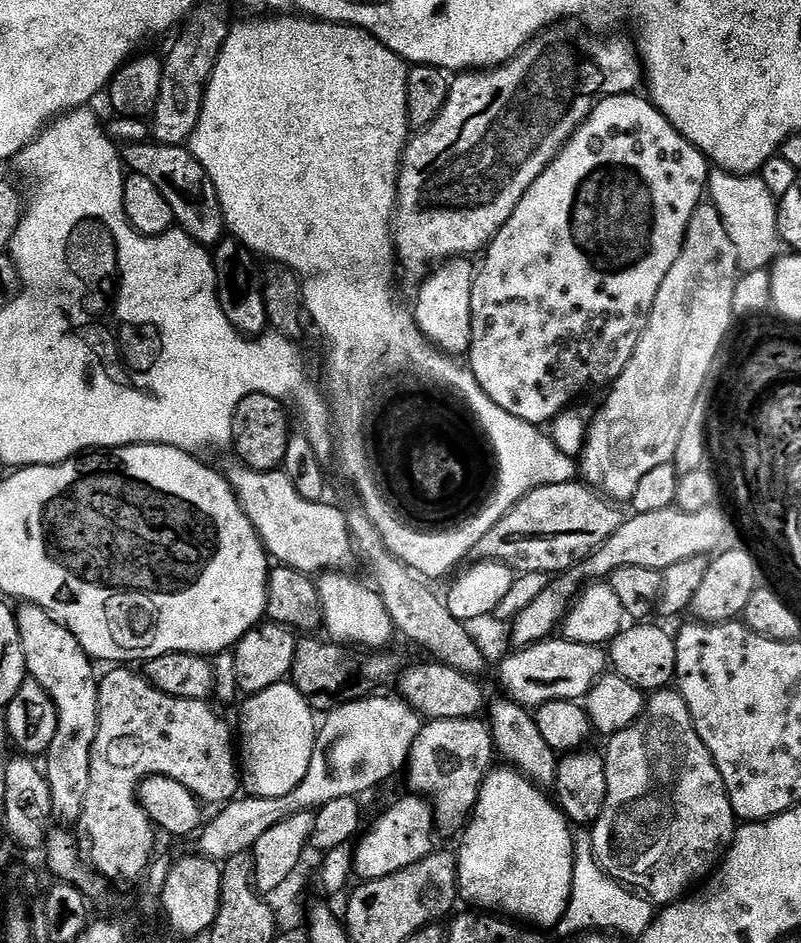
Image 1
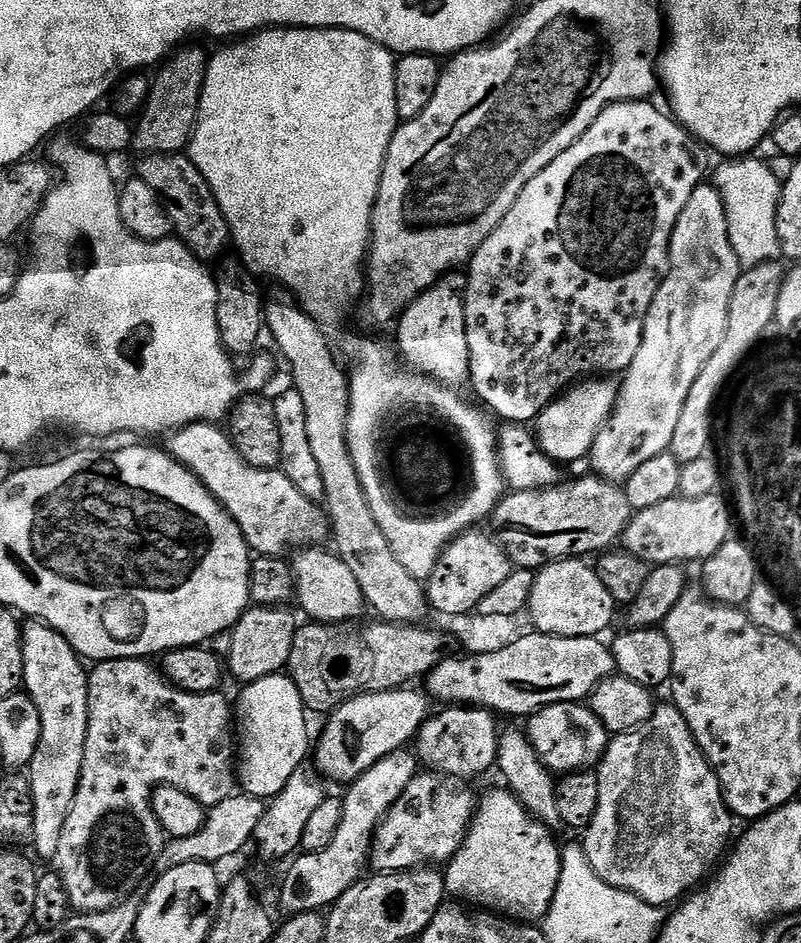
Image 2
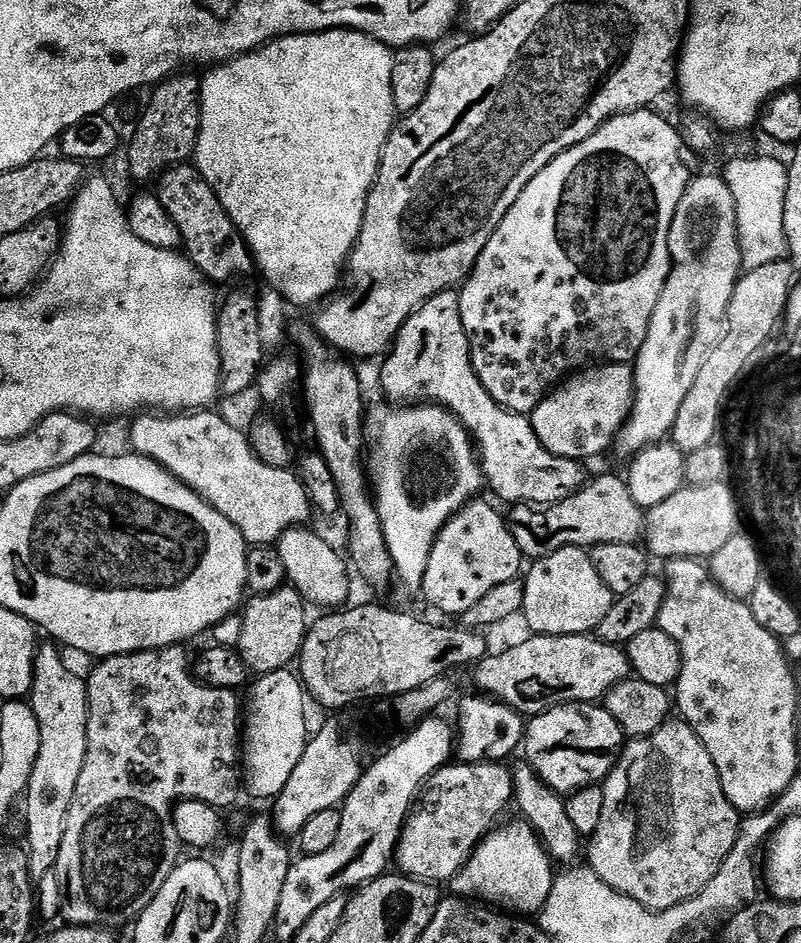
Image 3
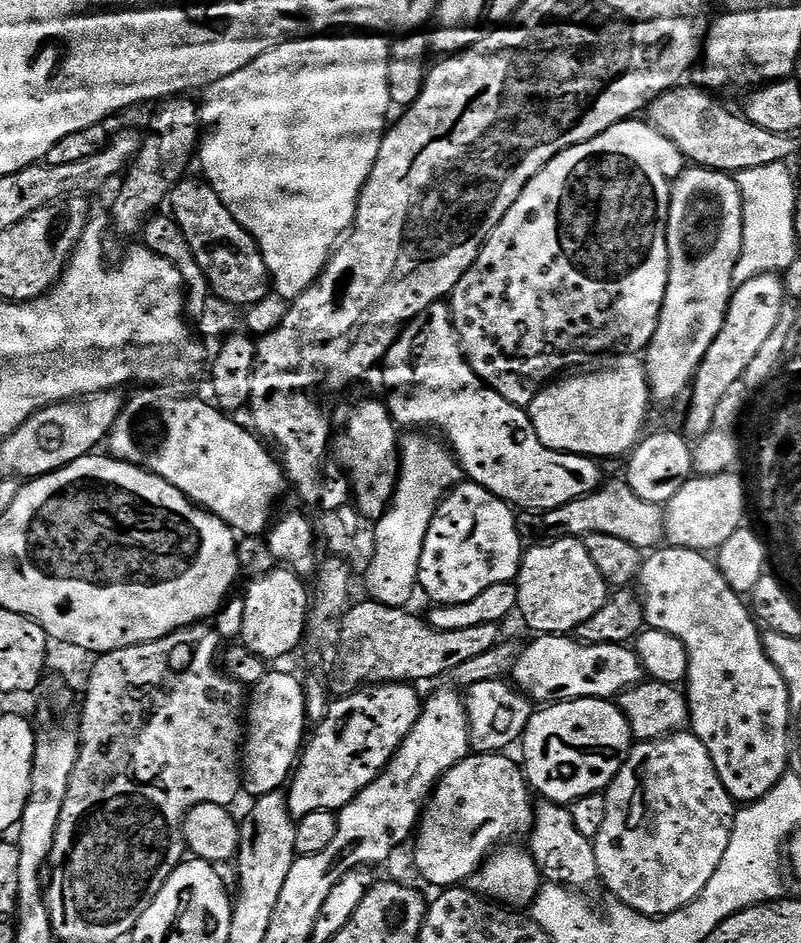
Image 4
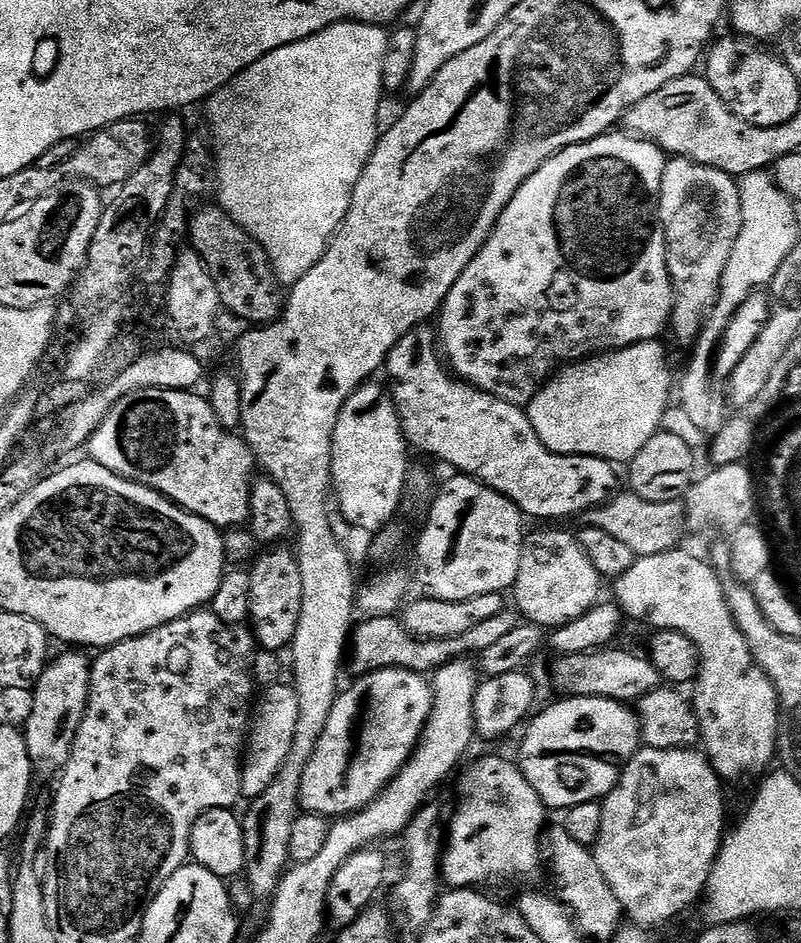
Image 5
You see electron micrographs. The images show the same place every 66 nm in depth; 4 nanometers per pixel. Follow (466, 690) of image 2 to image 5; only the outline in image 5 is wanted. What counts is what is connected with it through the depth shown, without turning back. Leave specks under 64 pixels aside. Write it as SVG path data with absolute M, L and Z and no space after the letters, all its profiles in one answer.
M617 646L601 648L595 652L583 652L577 656L561 656L552 668L552 676L561 688L561 693L574 696L605 696L621 702L636 702L650 694L650 690L661 687L658 670L648 661L647 655L635 656L623 652Z

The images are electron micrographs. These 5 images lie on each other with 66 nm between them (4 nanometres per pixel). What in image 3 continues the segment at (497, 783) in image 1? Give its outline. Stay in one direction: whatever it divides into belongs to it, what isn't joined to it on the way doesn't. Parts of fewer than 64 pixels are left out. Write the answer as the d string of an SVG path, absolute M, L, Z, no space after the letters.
M516 818L513 824L503 824L493 828L480 841L480 845L472 851L471 858L464 863L460 872L452 877L450 881L451 891L455 895L471 898L477 902L487 902L489 905L499 906L501 909L511 910L516 914L539 913L552 889L554 861L544 849L540 839L537 838L535 830L525 820Z

